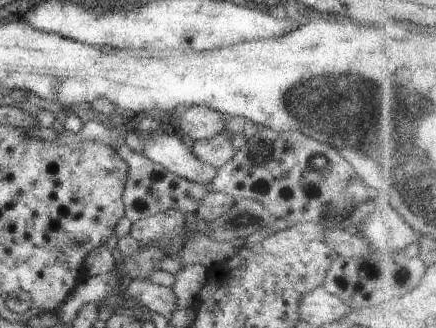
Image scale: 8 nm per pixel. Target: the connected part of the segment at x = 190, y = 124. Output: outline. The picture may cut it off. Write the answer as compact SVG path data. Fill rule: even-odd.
M191 105L181 109L175 116L179 118L179 127L193 140L210 139L225 131L227 116L205 105Z

